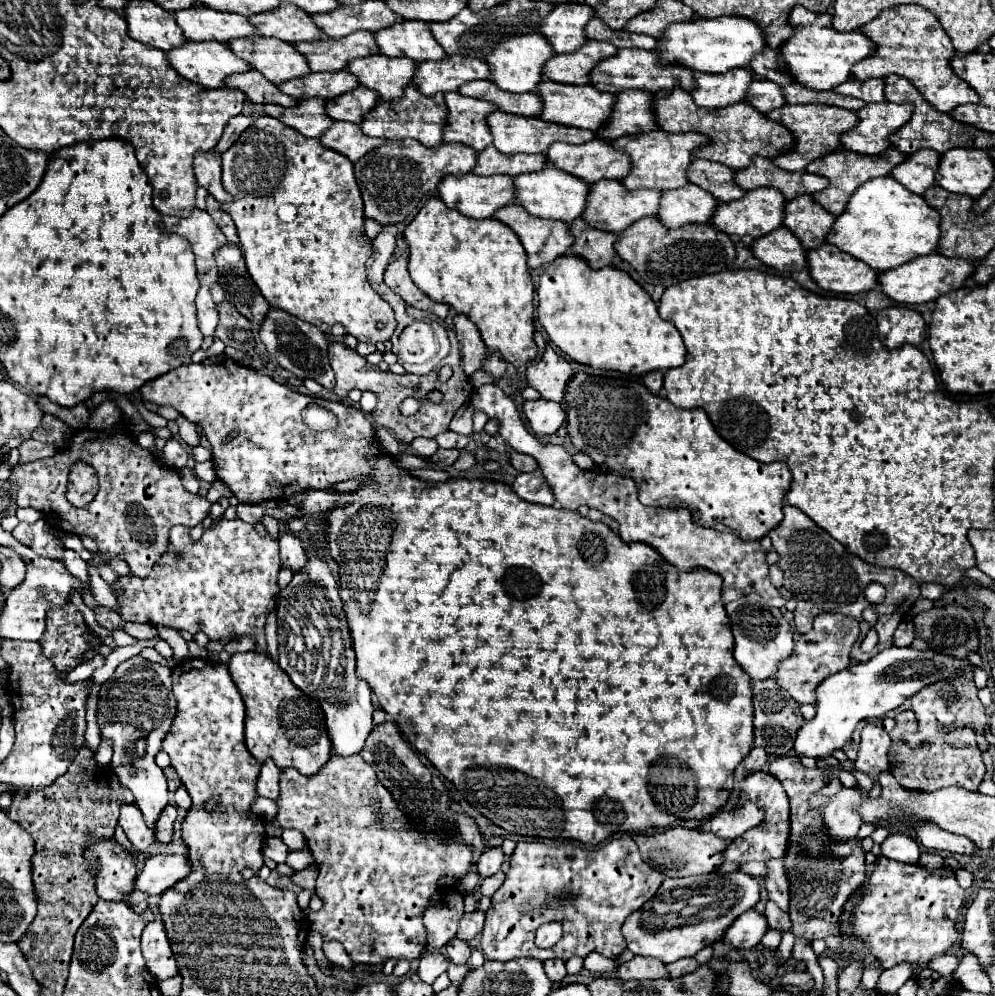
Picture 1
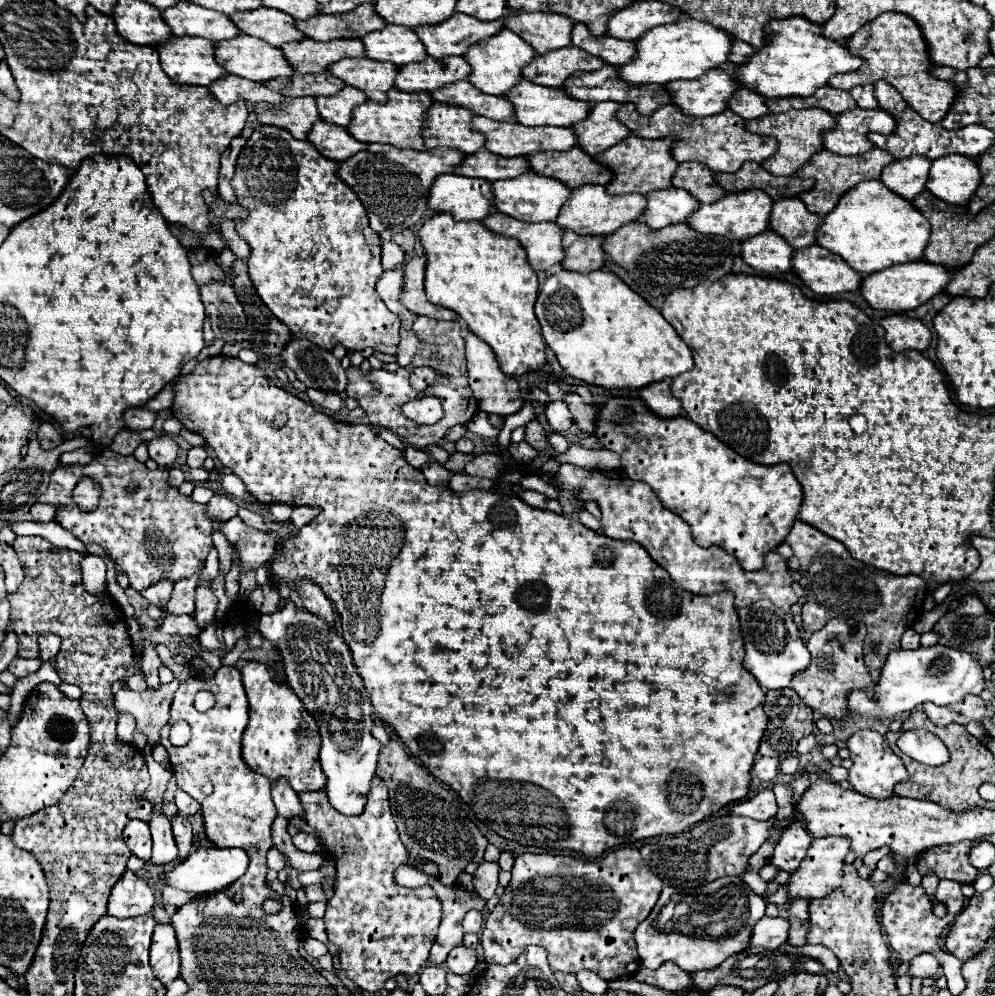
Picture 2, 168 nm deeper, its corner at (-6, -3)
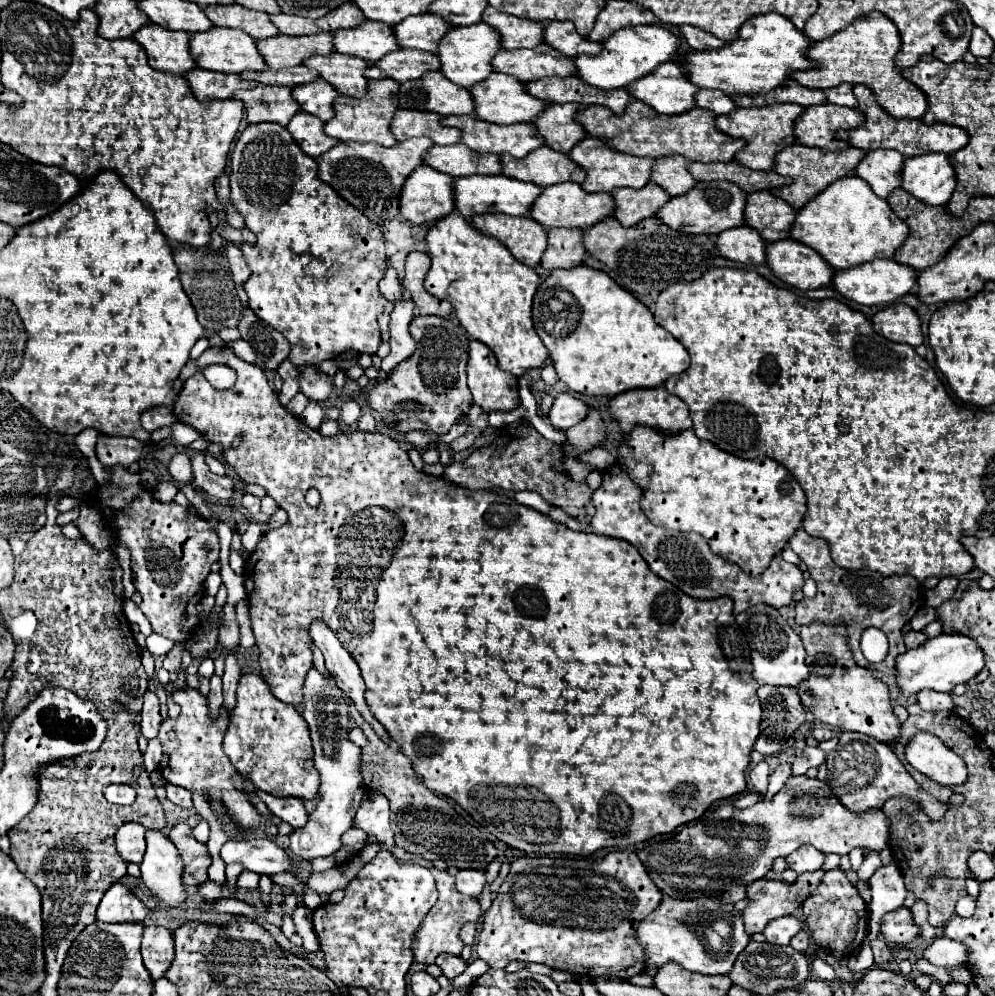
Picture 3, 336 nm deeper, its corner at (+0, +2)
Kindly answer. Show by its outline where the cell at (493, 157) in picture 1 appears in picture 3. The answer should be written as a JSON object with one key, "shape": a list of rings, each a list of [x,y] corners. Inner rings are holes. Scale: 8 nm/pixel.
{"shape":[[[464,143],[440,147],[434,145],[426,155],[426,165],[448,173],[452,177],[470,177],[470,175],[500,175],[502,163],[498,155],[468,151]]]}

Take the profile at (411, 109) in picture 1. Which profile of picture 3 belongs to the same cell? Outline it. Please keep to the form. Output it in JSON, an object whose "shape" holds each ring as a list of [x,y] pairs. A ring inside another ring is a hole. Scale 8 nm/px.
{"shape":[[[380,79],[380,81],[368,81],[368,95],[364,99],[350,99],[346,95],[340,95],[334,103],[336,117],[330,119],[324,125],[324,133],[342,141],[364,141],[364,143],[378,143],[382,147],[394,147],[398,141],[392,135],[392,117],[398,111],[398,91],[400,83],[394,79]],[[348,101],[360,101],[360,103],[348,103]]]}

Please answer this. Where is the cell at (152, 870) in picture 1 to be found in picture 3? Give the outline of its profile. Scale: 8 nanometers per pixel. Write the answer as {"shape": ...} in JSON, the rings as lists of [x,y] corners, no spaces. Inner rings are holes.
{"shape":[[[240,839],[226,841],[222,847],[222,861],[226,865],[240,863],[244,869],[254,873],[276,875],[290,871],[290,857],[272,839]]]}

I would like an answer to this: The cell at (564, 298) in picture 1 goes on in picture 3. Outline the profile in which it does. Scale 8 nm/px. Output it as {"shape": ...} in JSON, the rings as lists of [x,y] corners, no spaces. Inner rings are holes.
{"shape":[[[580,265],[580,267],[572,267],[572,269],[554,269],[542,283],[540,287],[536,289],[536,295],[534,295],[534,305],[532,305],[532,319],[534,319],[534,329],[536,333],[540,335],[542,343],[546,345],[550,357],[552,357],[552,363],[554,363],[554,369],[558,373],[558,379],[562,383],[568,385],[568,389],[572,391],[578,391],[582,395],[618,395],[618,393],[624,393],[628,389],[638,389],[638,387],[656,387],[656,385],[662,385],[670,375],[678,375],[682,371],[688,369],[690,365],[690,355],[688,351],[680,345],[680,341],[676,337],[672,337],[664,327],[660,327],[656,321],[654,321],[654,315],[650,313],[650,309],[640,303],[632,293],[624,291],[614,279],[610,279],[604,271],[598,271],[598,269],[592,269],[592,267],[586,267],[586,265]]]}

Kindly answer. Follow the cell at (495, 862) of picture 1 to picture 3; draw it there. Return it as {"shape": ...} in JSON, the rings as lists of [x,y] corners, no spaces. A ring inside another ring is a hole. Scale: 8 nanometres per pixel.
{"shape":[[[462,869],[456,873],[456,889],[464,895],[478,897],[486,885],[486,877],[478,869]]]}

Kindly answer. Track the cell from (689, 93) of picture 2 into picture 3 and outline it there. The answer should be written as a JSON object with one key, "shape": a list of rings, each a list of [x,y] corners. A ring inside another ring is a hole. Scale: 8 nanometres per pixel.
{"shape":[[[664,63],[664,67],[656,69],[656,75],[646,75],[640,83],[628,87],[628,91],[654,107],[664,115],[680,115],[696,107],[698,87],[690,81],[684,71],[684,63]]]}

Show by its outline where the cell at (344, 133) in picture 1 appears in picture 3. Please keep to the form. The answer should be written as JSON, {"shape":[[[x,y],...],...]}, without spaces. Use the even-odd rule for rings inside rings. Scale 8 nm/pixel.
{"shape":[[[304,111],[294,115],[292,123],[286,129],[292,133],[292,137],[296,139],[300,149],[312,157],[320,157],[322,153],[332,149],[336,143],[340,143],[338,139],[328,137],[324,133],[324,121],[316,119],[314,115],[308,115]]]}

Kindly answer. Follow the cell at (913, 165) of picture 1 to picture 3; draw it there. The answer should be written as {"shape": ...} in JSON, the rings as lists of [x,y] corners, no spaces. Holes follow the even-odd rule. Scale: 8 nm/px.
{"shape":[[[868,151],[864,157],[864,163],[856,167],[856,175],[868,181],[872,191],[886,199],[894,189],[902,185],[902,167],[904,167],[904,155],[898,151]]]}

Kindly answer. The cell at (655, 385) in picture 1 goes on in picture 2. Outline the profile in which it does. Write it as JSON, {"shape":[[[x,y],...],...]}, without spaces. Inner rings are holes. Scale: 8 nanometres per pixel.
{"shape":[[[654,382],[654,384],[648,384],[648,386],[640,388],[638,398],[642,398],[642,402],[656,416],[674,418],[674,416],[682,414],[682,404],[680,404],[678,398],[672,396],[668,382]]]}

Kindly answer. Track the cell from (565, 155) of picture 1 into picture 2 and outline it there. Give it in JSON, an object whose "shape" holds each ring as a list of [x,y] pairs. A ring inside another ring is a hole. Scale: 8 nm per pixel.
{"shape":[[[578,146],[566,152],[536,152],[526,156],[530,168],[548,178],[558,178],[568,188],[578,188],[584,184],[602,184],[606,186],[612,178],[610,170],[594,162]]]}

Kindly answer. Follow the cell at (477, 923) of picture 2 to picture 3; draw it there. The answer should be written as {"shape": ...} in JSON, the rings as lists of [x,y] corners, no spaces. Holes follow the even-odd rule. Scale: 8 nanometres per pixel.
{"shape":[[[464,923],[462,929],[460,929],[460,939],[466,945],[474,945],[474,941],[476,941],[476,923]]]}

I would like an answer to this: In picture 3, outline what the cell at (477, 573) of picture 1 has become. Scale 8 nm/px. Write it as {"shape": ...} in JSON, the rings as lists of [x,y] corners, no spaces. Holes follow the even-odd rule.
{"shape":[[[208,347],[198,357],[198,369],[184,381],[174,403],[174,415],[176,421],[200,431],[204,439],[220,443],[224,447],[224,461],[234,467],[238,477],[244,483],[262,485],[266,495],[288,511],[288,523],[264,533],[256,545],[256,553],[252,553],[244,565],[244,587],[250,601],[252,631],[260,649],[260,669],[270,691],[280,701],[300,705],[300,687],[306,671],[312,667],[310,655],[306,657],[306,653],[310,653],[308,625],[314,619],[326,621],[360,667],[366,683],[364,695],[372,715],[386,727],[390,737],[396,739],[400,751],[410,757],[416,775],[426,787],[438,795],[452,797],[494,837],[526,853],[592,855],[602,847],[636,845],[650,837],[672,833],[678,825],[698,819],[714,801],[738,795],[746,789],[746,769],[750,765],[750,751],[760,735],[762,709],[756,695],[758,683],[752,679],[750,647],[734,629],[730,597],[688,597],[672,583],[654,575],[636,547],[624,539],[578,533],[506,495],[472,491],[448,483],[442,477],[426,475],[412,467],[402,445],[388,435],[350,431],[324,437],[318,429],[310,429],[304,419],[286,411],[258,365],[238,359],[228,347]],[[214,363],[224,363],[236,371],[238,379],[232,389],[220,391],[206,381],[202,369]],[[238,435],[242,435],[242,443],[234,449],[232,439]],[[310,487],[316,487],[322,495],[316,509],[308,507],[304,501]]]}

